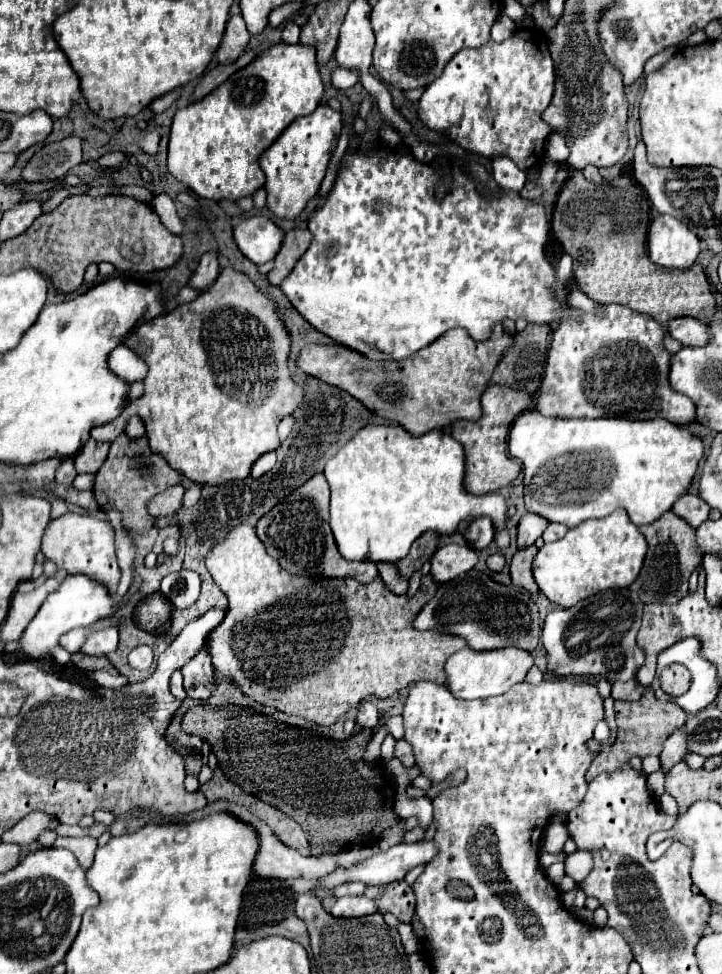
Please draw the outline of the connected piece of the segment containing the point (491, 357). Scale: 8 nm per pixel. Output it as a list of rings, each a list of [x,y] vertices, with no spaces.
[[[501,325],[493,329],[491,339],[475,343],[465,329],[451,329],[425,347],[425,355],[411,355],[403,361],[369,361],[357,351],[341,345],[307,345],[297,357],[297,367],[329,385],[335,385],[379,417],[397,421],[413,437],[451,425],[453,421],[477,421],[481,417],[481,395],[491,375],[513,345],[513,339]]]

